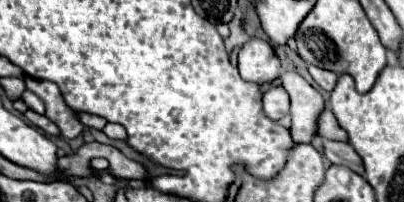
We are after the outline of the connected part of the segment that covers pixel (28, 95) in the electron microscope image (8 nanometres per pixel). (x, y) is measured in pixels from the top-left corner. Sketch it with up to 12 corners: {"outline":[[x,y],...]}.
{"outline":[[25,91],[21,99],[33,107],[37,113],[45,113],[43,101]]}

